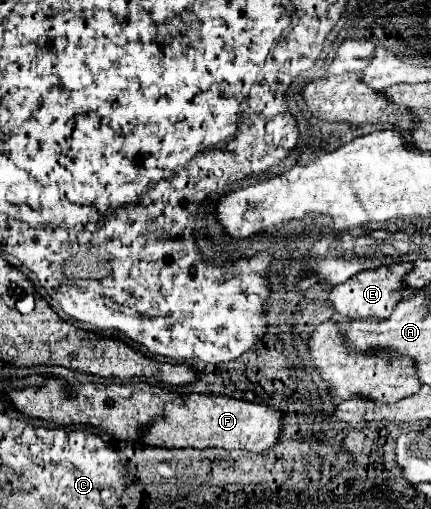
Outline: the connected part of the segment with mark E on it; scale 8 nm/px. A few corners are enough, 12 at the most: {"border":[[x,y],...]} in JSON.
{"border":[[413,266],[363,270],[329,290],[341,314],[391,316]]}

